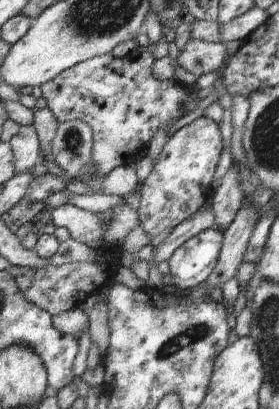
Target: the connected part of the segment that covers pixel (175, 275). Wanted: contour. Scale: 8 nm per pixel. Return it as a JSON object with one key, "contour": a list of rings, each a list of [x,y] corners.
{"contour":[[[212,227],[184,243],[170,257],[173,287],[188,291],[200,286],[212,273],[221,253],[223,233]]]}

